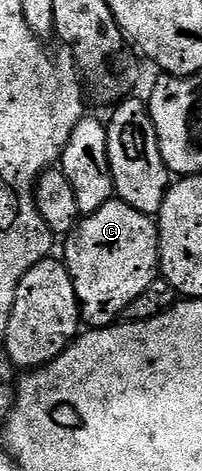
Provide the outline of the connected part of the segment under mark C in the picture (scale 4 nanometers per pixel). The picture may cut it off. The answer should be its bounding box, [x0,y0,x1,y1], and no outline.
[63,198,159,328]

